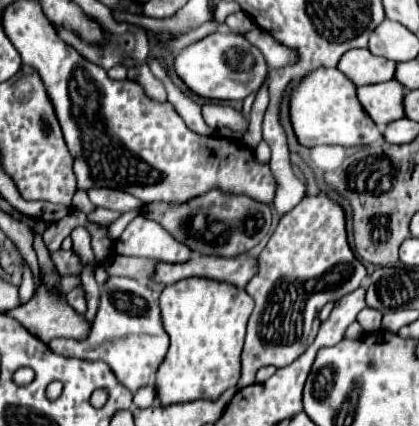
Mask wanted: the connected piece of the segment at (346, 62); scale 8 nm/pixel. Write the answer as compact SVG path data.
M351 49L341 57L337 69L343 71L357 87L361 87L391 81L395 65L395 61L375 57L373 53L369 53L369 49Z

